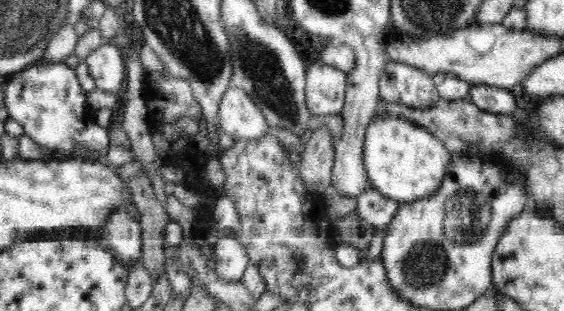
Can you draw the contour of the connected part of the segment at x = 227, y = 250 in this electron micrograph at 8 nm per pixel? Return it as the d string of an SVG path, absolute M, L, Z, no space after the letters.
M228 233L218 235L217 243L214 247L214 260L216 265L214 271L218 277L226 282L241 282L242 275L249 258L241 240Z

